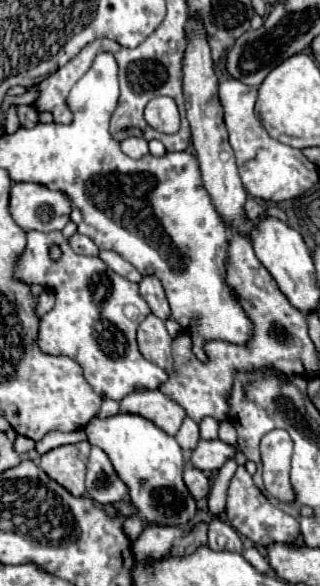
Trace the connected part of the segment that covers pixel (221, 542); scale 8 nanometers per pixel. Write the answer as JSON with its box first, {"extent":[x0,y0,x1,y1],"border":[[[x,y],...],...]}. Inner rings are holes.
{"extent":[208,519,242,553],"border":[[[214,519],[210,523],[210,529],[208,529],[208,547],[214,551],[236,551],[236,553],[240,553],[242,541],[240,541],[238,533],[228,523]]]}

